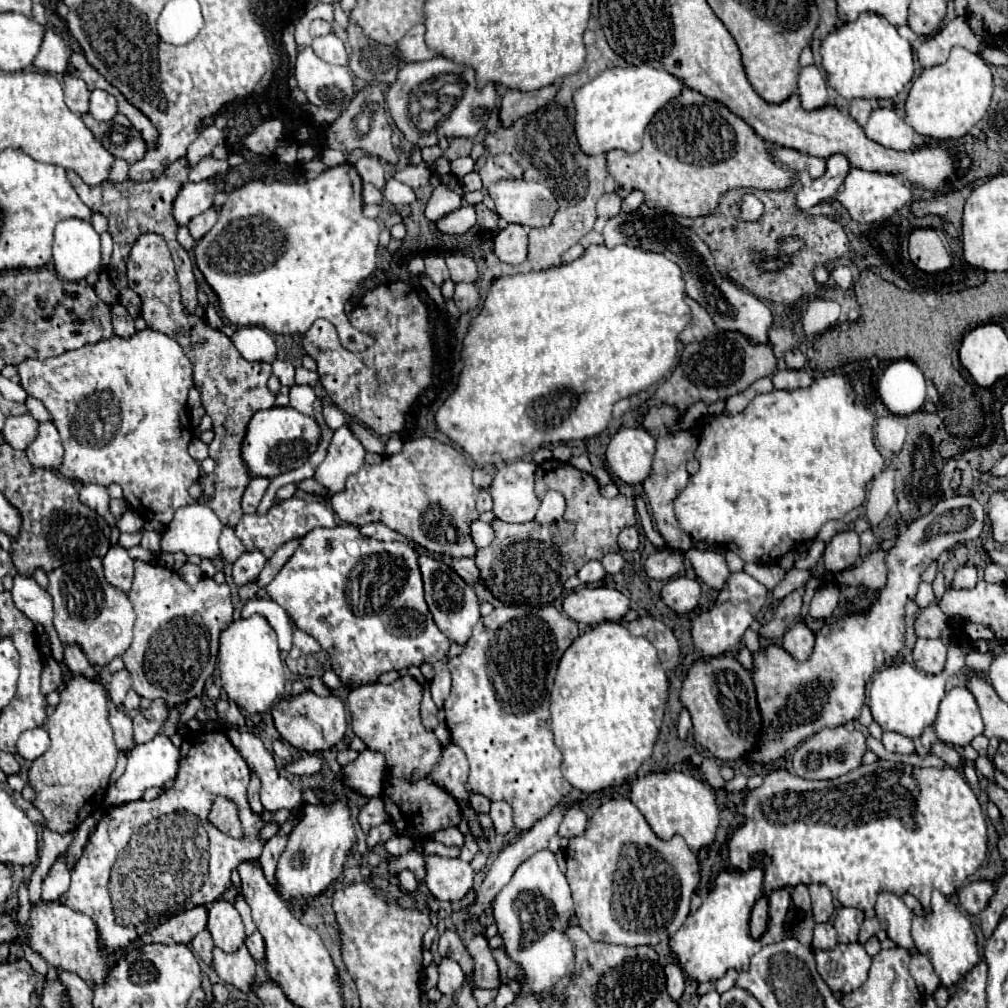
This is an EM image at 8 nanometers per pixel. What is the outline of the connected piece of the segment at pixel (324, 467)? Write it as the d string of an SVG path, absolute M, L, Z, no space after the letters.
M347 425L335 431L333 441L329 445L329 453L325 461L317 467L315 479L329 489L329 497L333 493L343 491L349 475L355 475L365 459L365 447L351 433Z

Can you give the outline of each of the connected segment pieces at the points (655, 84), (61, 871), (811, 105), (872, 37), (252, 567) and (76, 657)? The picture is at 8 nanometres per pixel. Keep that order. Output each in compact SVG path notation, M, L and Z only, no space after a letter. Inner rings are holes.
M647 65L603 71L575 93L575 135L579 145L587 155L607 153L611 149L633 149L637 153L647 123L683 89L685 83L679 77Z
M57 861L43 879L43 901L57 901L69 889L69 871L65 863Z
M803 67L799 73L799 89L801 107L805 111L815 111L827 105L827 87L817 67Z
M869 11L829 33L821 45L821 57L827 83L845 99L891 99L903 91L915 71L911 43L887 19Z
M245 551L245 553L233 563L233 573L231 573L233 583L235 583L237 587L247 585L247 583L253 583L253 581L259 577L265 561L267 561L267 559L263 557L261 551L251 551L251 553Z
M65 645L65 663L73 671L73 675L83 675L87 679L101 679L97 669L87 661L83 651L75 645Z

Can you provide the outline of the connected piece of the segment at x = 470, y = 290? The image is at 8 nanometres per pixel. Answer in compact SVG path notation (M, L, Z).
M457 283L455 285L455 295L453 295L453 301L457 305L457 309L461 313L467 313L471 309L477 307L479 303L479 291L473 283Z

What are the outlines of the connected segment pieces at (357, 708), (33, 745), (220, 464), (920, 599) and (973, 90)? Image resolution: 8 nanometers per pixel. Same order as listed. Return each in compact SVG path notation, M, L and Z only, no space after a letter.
M403 675L391 685L373 683L367 687L353 689L347 697L351 711L351 727L357 737L363 739L367 749L377 751L385 757L387 781L381 793L381 801L395 825L397 835L421 841L439 829L457 827L461 823L461 809L457 799L435 785L429 779L433 765L441 759L441 743L431 729L427 729L419 715L423 687L411 677Z
M43 727L25 731L17 741L17 753L27 761L35 761L47 749L49 749L49 733Z
M145 233L135 241L127 259L127 277L131 289L143 299L143 319L147 321L147 325L173 337L183 347L193 365L193 383L201 393L207 415L213 419L215 431L215 439L209 443L209 449L211 459L215 459L217 467L213 475L203 477L203 501L215 511L225 527L235 527L243 515L241 495L251 479L241 459L241 441L251 415L261 409L271 409L275 403L275 395L267 389L271 365L245 361L225 333L211 329L201 317L187 315L183 311L175 263L165 241L159 235Z
M921 583L919 591L917 591L917 605L933 605L935 603L935 595L929 583Z
M953 47L945 63L923 69L913 81L905 101L905 121L921 135L935 139L961 139L987 113L993 93L993 77L989 65L975 53Z

